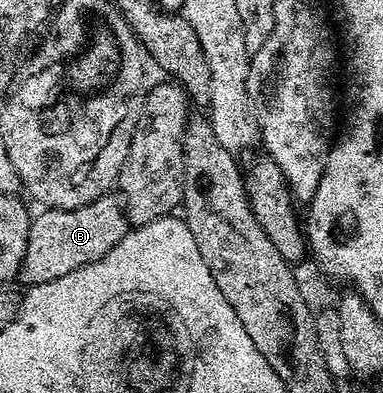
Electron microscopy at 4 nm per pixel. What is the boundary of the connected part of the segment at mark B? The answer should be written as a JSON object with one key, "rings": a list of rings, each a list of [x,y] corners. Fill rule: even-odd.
{"rings":[[[111,192],[76,210],[47,208],[42,212],[44,214],[36,213],[32,217],[23,267],[17,275],[18,281],[23,281],[27,288],[69,276],[69,272],[77,272],[77,268],[101,260],[101,256],[108,254],[129,229],[126,209]]]}

